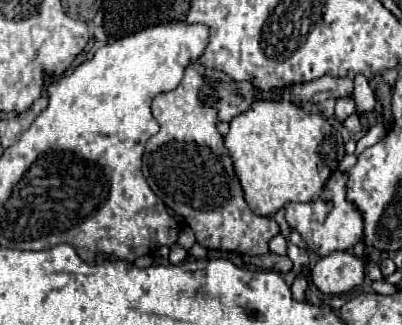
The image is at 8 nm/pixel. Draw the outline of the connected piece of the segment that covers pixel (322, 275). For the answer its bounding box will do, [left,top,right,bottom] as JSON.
[312,251,366,295]

